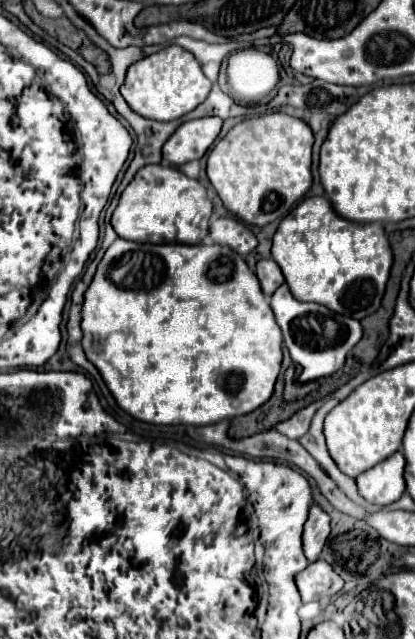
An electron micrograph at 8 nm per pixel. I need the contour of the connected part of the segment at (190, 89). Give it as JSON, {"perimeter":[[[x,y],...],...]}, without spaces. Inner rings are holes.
{"perimeter":[[[168,45],[158,53],[146,55],[140,61],[132,63],[126,73],[124,85],[120,87],[120,93],[138,115],[144,115],[148,119],[172,121],[196,109],[208,97],[210,87],[212,83],[202,73],[196,57],[190,51],[184,51],[182,47]]]}

